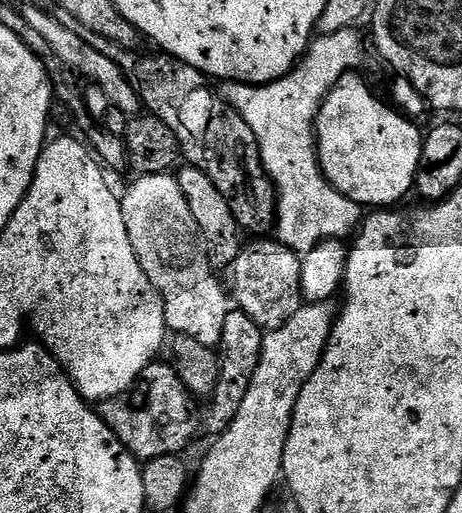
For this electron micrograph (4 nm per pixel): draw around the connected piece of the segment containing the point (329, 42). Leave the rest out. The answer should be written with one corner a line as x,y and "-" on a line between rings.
348,28
336,34
319,34
308,45
307,53
296,62
291,71
275,82
266,82
263,86
247,86
244,82
227,82
222,97
245,120
255,137
259,148
259,156
263,161
263,171
271,180
277,191
277,205
273,219
273,230
278,241
288,246
296,254
308,254
318,242
343,240
356,229
361,220
361,208
353,200
349,200
337,188
333,188
325,180
323,170
319,166
319,155
315,149
315,115
323,97
335,86
343,74
358,71
363,62
363,42
359,39
358,29

